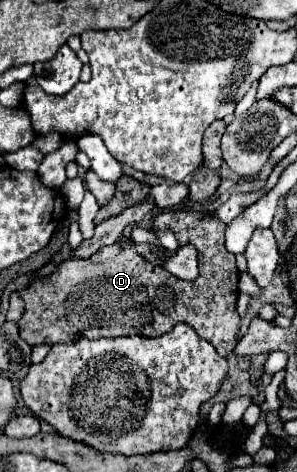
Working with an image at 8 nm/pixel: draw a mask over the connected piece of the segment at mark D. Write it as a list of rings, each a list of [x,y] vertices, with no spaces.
[[[181,209],[175,213],[163,213],[155,217],[153,221],[153,231],[161,229],[173,229],[179,237],[181,245],[193,243],[199,251],[199,277],[191,283],[177,279],[171,275],[167,269],[157,267],[149,263],[145,257],[135,253],[135,247],[131,239],[123,239],[123,251],[109,261],[103,263],[93,263],[91,259],[81,259],[73,257],[57,267],[57,271],[49,277],[35,277],[29,281],[25,289],[19,291],[19,297],[25,301],[25,313],[17,321],[21,337],[33,347],[33,345],[55,345],[55,343],[67,343],[75,341],[79,337],[87,339],[99,339],[99,337],[119,337],[119,335],[141,335],[141,337],[151,337],[151,335],[163,335],[171,331],[173,325],[177,323],[189,323],[195,333],[201,339],[207,339],[209,343],[215,345],[217,353],[221,357],[227,357],[235,345],[237,345],[237,331],[241,325],[241,319],[235,311],[237,303],[237,281],[239,281],[239,271],[235,267],[235,255],[225,249],[225,223],[219,219],[211,219],[207,213],[199,209]]]

